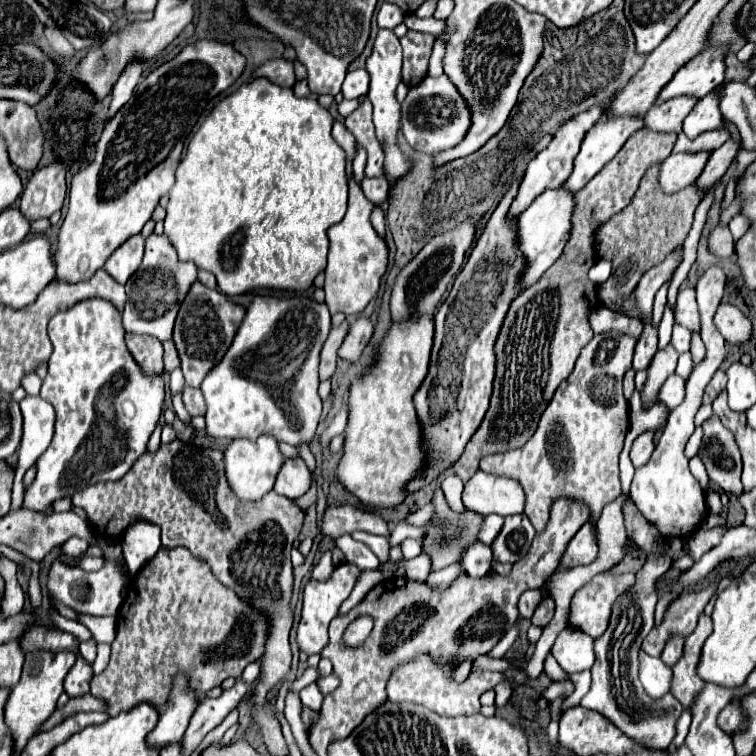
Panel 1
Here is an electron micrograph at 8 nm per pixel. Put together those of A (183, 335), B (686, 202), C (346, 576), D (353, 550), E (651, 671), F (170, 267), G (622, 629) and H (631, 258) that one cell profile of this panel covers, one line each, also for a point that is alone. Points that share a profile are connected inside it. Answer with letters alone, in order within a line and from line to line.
A
B H
C
D
E
F
G

